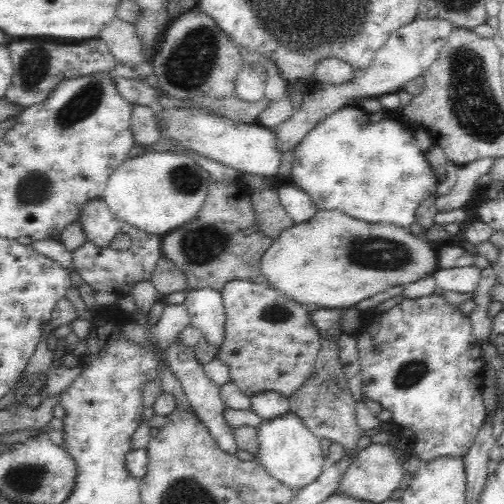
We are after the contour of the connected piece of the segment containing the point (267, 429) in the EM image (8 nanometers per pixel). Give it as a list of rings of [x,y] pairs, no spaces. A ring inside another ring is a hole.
[[[292,411],[273,419],[263,419],[257,426],[260,460],[264,469],[276,480],[295,491],[315,481],[323,472],[326,460],[322,457],[322,444],[317,436]]]

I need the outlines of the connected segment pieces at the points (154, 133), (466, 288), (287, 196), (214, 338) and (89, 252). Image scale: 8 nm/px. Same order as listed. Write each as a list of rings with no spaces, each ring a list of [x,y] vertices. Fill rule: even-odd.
[[[132,104],[130,129],[134,133],[136,145],[152,146],[161,140],[162,131],[158,127],[156,108],[142,104]]]
[[[474,266],[436,269],[432,276],[437,286],[445,291],[474,293],[481,279],[481,271]]]
[[[288,184],[278,187],[276,190],[280,205],[292,220],[292,223],[300,223],[310,220],[318,209],[302,188],[296,185]]]
[[[211,288],[186,291],[184,304],[191,318],[191,326],[200,330],[206,343],[210,343],[215,350],[225,342],[225,308],[221,299],[221,292]]]
[[[133,230],[133,240],[128,250],[112,250],[109,246],[101,247],[87,241],[73,253],[75,271],[84,283],[95,291],[130,294],[135,282],[150,279],[158,260],[163,256],[162,236]]]

